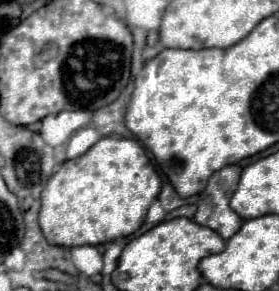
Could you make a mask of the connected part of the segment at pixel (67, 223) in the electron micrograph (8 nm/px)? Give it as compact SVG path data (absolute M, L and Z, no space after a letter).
M105 136L83 156L63 162L49 178L41 194L39 226L47 242L55 246L105 244L105 240L111 242L137 232L159 192L161 178L143 146L133 138Z

